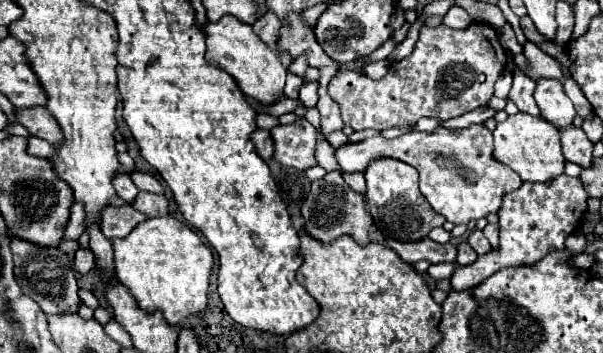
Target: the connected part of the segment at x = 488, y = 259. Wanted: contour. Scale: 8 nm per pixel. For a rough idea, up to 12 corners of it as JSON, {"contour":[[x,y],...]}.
{"contour":[[579,178],[503,196],[499,248],[451,276],[453,290],[531,266],[581,226]]}

